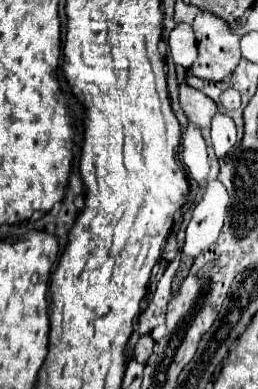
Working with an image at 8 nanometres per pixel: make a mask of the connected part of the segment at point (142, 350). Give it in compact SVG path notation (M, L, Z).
M142 336L142 338L136 342L136 346L134 346L134 360L144 364L144 362L150 358L152 348L154 348L154 340L152 340L150 336Z

